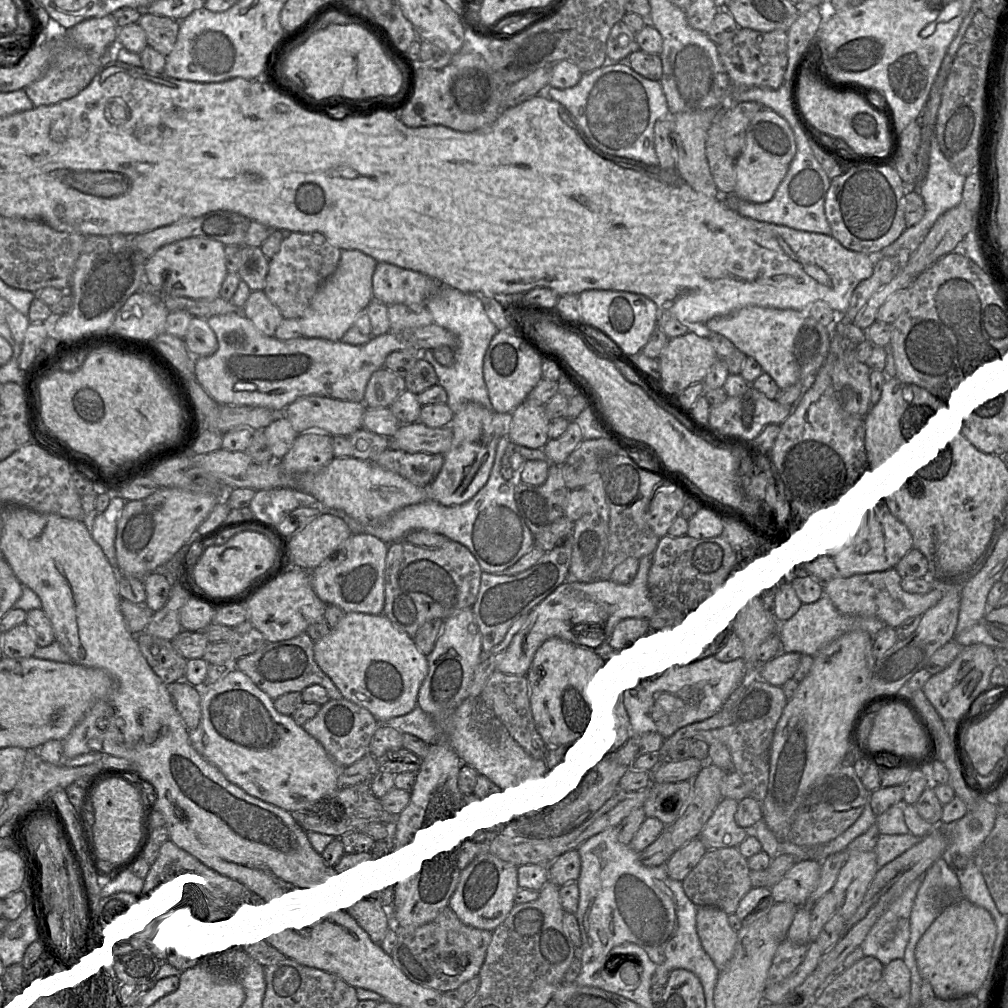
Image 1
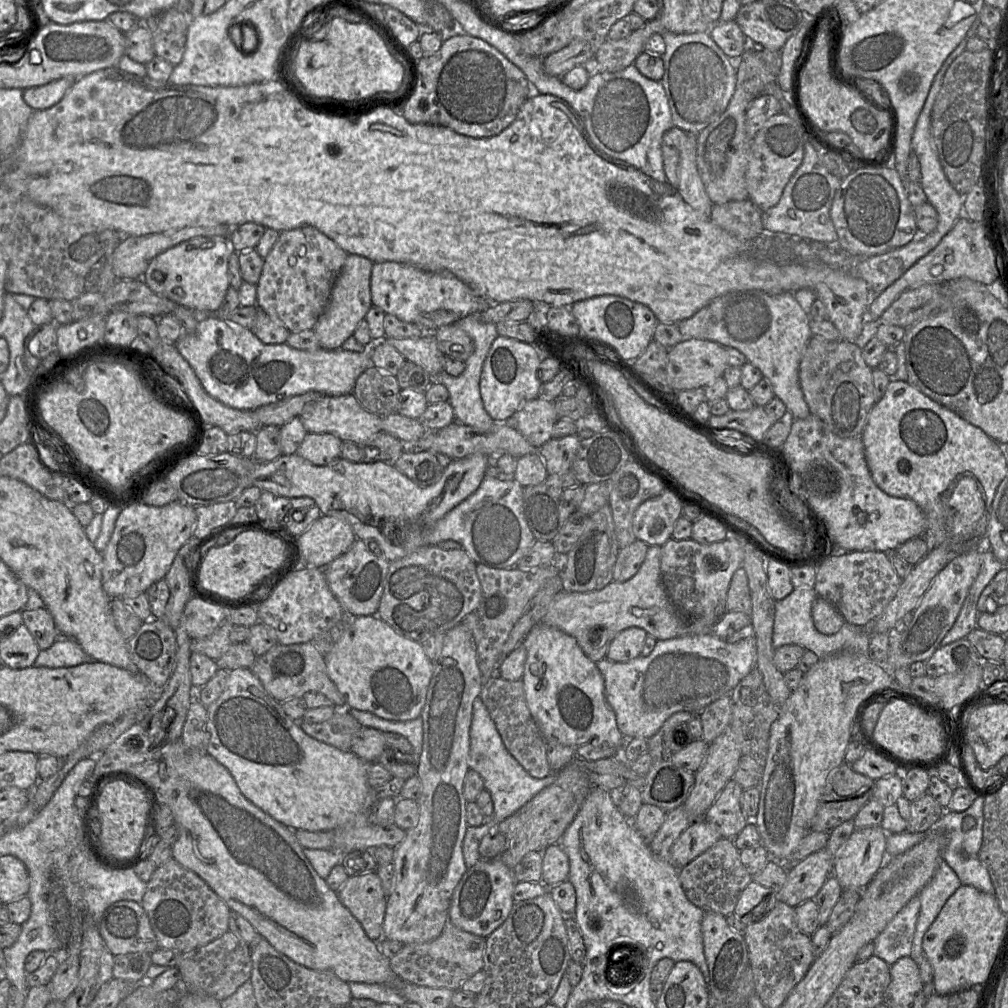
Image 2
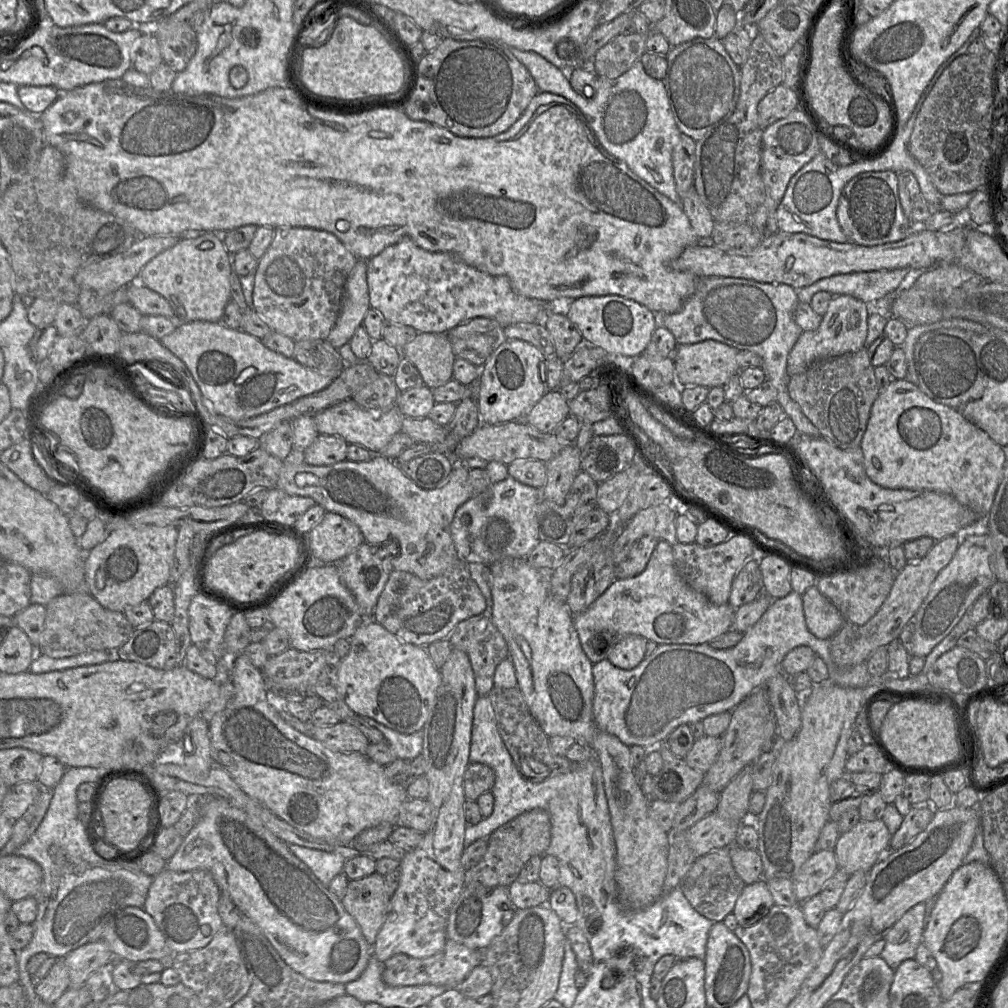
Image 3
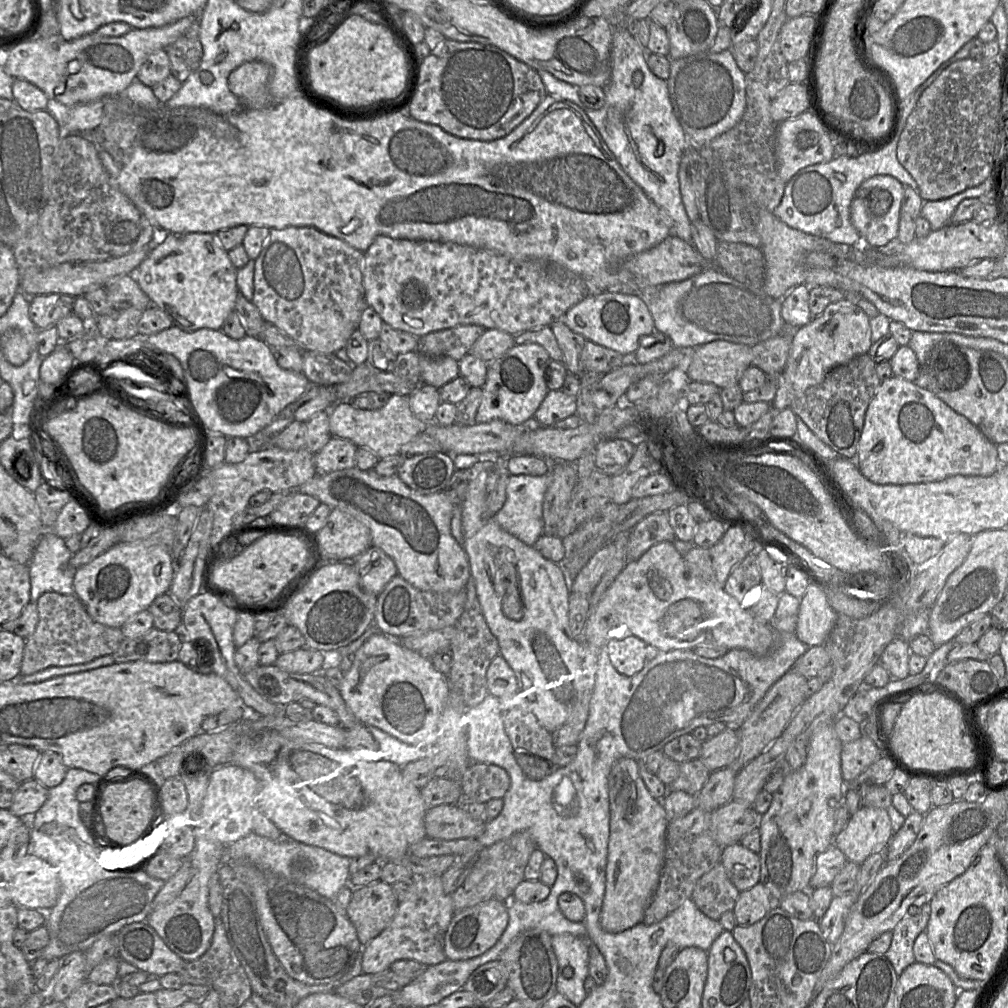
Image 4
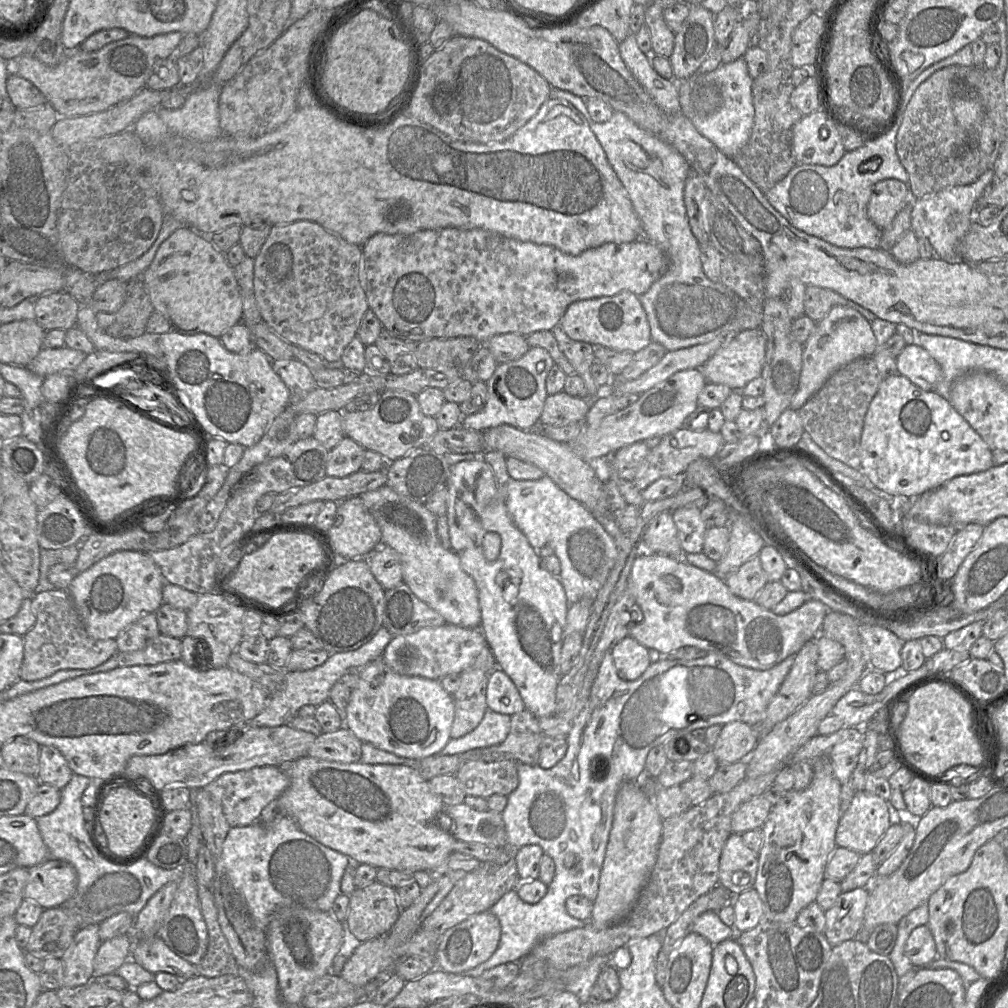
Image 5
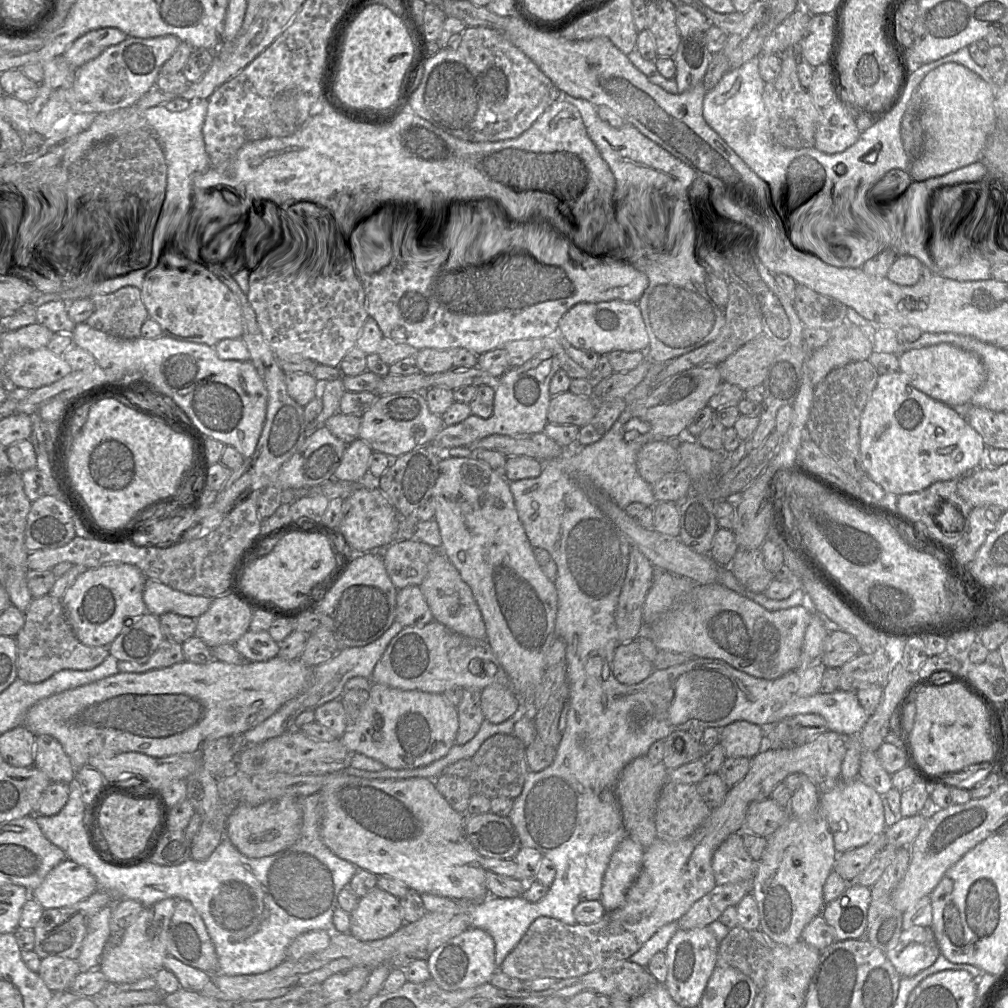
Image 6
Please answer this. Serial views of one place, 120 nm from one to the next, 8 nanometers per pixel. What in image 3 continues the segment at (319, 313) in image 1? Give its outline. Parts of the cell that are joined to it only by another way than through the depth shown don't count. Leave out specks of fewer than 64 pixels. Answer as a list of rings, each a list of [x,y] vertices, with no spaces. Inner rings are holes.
[[[357,259],[345,284],[339,317],[327,341],[337,350],[349,343],[356,329],[363,324],[369,309],[367,260]]]

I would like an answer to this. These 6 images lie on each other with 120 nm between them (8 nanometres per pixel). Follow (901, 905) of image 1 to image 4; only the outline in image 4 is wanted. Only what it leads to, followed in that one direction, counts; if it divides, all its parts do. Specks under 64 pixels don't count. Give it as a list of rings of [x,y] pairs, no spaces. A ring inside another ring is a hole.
[[[930,903],[921,907],[921,914],[912,916],[906,912],[892,931],[892,941],[884,954],[891,962],[896,974],[900,976],[903,971],[916,962],[913,945],[920,933],[926,931],[931,914]]]

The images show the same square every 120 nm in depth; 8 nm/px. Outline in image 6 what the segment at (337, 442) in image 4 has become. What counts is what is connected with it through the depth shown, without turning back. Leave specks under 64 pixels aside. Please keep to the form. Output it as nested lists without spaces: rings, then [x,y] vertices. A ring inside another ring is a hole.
[[[356,439],[346,446],[342,460],[334,472],[335,480],[357,482],[368,478],[371,447],[361,439]]]

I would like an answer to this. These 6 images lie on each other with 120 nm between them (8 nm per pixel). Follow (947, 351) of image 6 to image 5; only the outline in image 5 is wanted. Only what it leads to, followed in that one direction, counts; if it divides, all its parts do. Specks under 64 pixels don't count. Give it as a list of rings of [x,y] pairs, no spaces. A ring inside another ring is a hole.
[[[907,345],[896,358],[898,374],[906,377],[924,391],[933,391],[941,368],[929,353],[919,345]]]

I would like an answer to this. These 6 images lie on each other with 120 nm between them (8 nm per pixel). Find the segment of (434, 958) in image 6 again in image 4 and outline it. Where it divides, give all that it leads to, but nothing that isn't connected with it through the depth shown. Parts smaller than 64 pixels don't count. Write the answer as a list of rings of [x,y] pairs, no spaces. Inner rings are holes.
[[[491,899],[456,912],[444,937],[444,953],[448,960],[466,960],[482,955],[495,945],[508,924],[508,911],[504,901]]]

